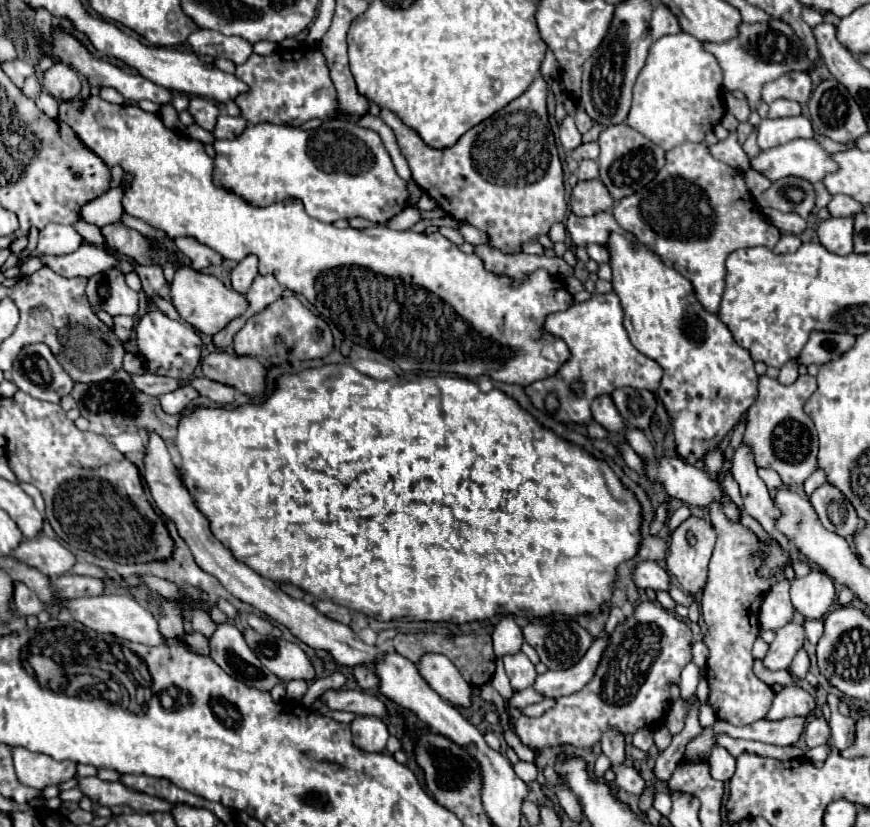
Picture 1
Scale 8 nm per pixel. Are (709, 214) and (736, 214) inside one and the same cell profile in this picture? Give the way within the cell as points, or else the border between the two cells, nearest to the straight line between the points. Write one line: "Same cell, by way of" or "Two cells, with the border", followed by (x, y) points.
Same cell, by way of (723, 218)

